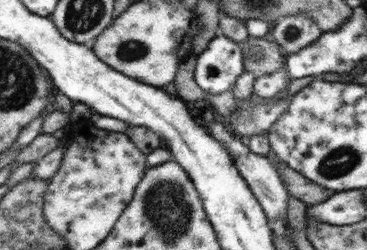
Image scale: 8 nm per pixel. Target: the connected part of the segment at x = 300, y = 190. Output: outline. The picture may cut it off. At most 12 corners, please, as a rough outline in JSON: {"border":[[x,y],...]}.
{"border":[[292,171],[277,172],[289,194],[307,205],[326,201],[332,191]]}

